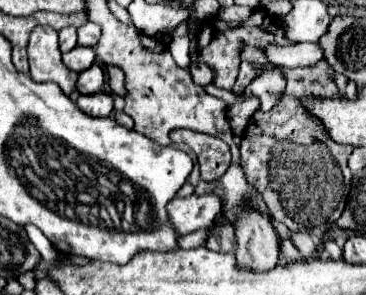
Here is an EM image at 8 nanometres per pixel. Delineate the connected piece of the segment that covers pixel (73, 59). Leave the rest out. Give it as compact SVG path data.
M75 46L71 52L63 54L63 62L67 68L71 68L75 72L83 72L95 64L95 52L93 52L93 48Z

